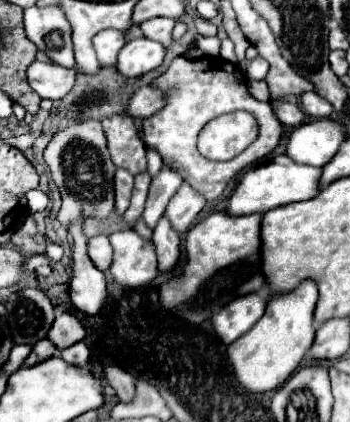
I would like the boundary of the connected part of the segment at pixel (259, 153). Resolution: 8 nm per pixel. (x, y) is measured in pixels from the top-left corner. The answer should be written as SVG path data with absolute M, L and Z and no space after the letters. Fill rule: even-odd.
M184 56L174 58L170 68L152 80L154 88L164 90L166 104L162 110L158 110L154 116L146 118L144 128L144 144L152 150L156 150L168 168L176 170L198 194L202 194L208 202L216 200L228 180L232 180L240 170L250 166L254 160L268 156L280 140L282 126L278 118L272 112L270 104L258 102L248 94L246 78L242 70L238 70L236 64L226 62L222 58L214 56L202 56L202 60L188 60ZM234 110L246 110L258 118L258 124L262 124L262 134L258 136L258 146L248 146L242 154L232 158L230 162L214 162L204 158L198 148L198 134L204 128L206 122L210 122L218 114L228 114Z

